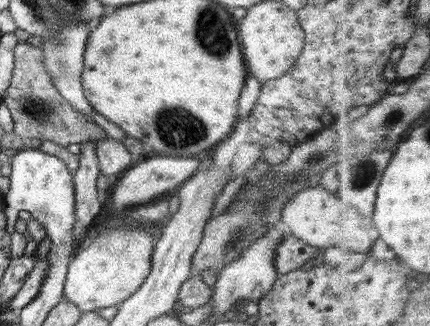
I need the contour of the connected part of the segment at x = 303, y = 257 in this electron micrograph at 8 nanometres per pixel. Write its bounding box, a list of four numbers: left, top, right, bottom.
[275,237,321,274]

